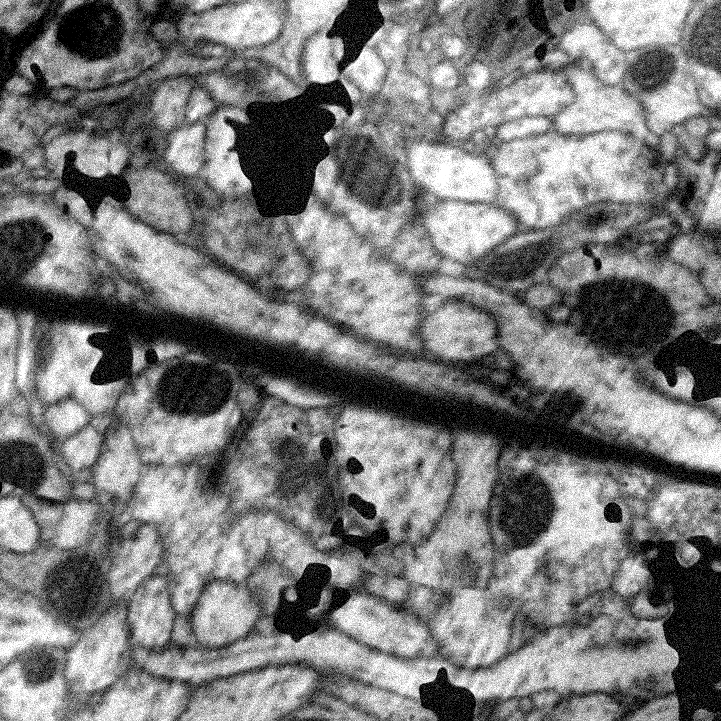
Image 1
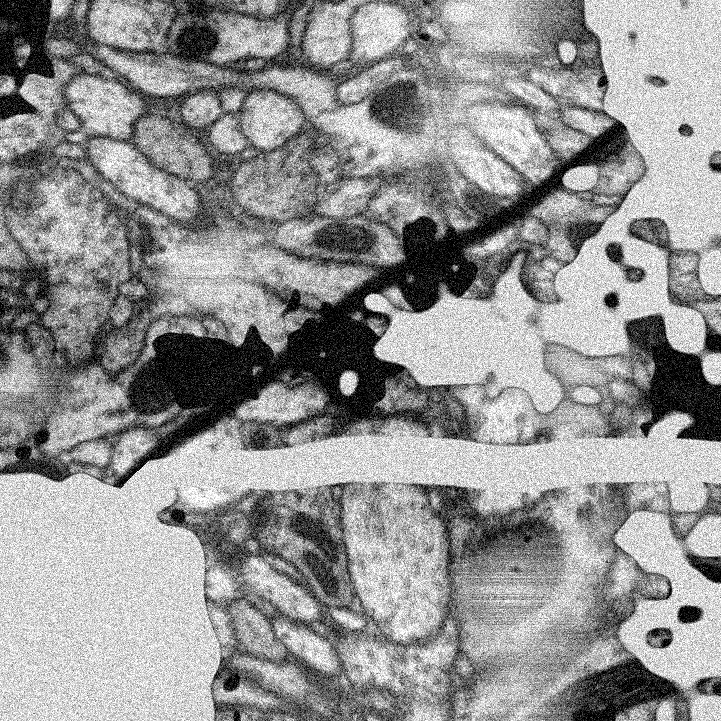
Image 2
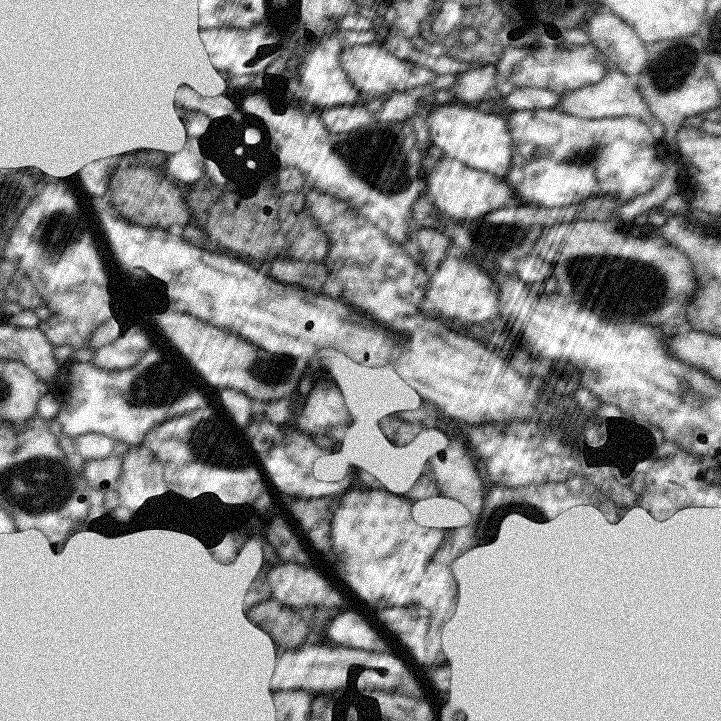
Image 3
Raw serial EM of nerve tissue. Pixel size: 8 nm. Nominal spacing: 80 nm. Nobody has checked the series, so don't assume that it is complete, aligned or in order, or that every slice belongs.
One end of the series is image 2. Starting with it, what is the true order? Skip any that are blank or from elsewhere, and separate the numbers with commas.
2, 3, 1

